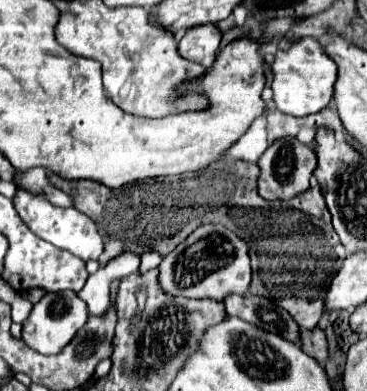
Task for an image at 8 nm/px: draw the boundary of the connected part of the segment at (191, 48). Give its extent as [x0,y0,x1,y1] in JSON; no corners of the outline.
[179,23,221,67]

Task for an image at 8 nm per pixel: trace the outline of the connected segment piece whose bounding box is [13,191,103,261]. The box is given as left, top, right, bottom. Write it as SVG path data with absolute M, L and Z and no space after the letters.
M17 191L17 197L13 201L17 213L21 215L21 219L27 223L27 227L37 235L41 237L43 241L55 245L55 247L61 247L61 249L67 249L71 251L73 255L81 257L83 261L89 261L89 259L99 259L99 255L103 253L103 239L97 231L97 225L91 217L87 217L85 213L69 207L69 209L61 209L61 207L55 207L51 205L47 199L43 197L35 197L27 191Z

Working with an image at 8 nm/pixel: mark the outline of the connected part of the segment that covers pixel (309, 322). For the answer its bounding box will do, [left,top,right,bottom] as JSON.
[279,297,323,329]

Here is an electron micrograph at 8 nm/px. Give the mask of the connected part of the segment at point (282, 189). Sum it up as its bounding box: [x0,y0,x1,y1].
[257,137,317,201]

